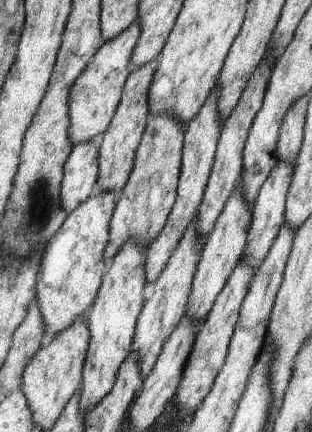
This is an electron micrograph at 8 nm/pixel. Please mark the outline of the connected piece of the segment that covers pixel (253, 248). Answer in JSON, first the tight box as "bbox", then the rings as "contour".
{"bbox":[242,161,293,269],"contour":[[[278,161],[277,165],[271,169],[271,173],[267,175],[267,179],[263,181],[259,188],[259,193],[253,201],[253,207],[250,209],[251,221],[250,227],[246,235],[245,247],[243,247],[242,258],[249,267],[255,269],[265,259],[265,255],[271,249],[271,243],[275,241],[277,232],[284,222],[284,203],[291,181],[291,173],[293,170],[292,163]]]}

